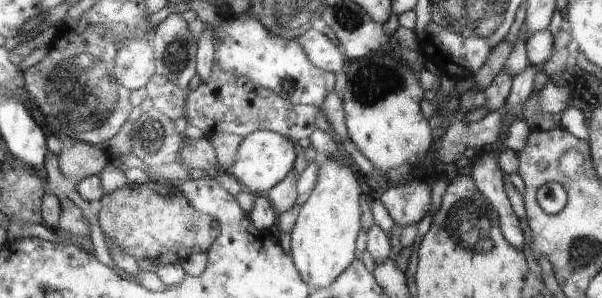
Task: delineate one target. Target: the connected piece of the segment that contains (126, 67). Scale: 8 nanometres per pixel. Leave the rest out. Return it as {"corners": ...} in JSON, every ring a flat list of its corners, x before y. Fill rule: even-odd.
{"corners":[[135,40,117,49,117,63,114,73,127,89,145,88,146,83,156,72,154,49,151,42]]}

